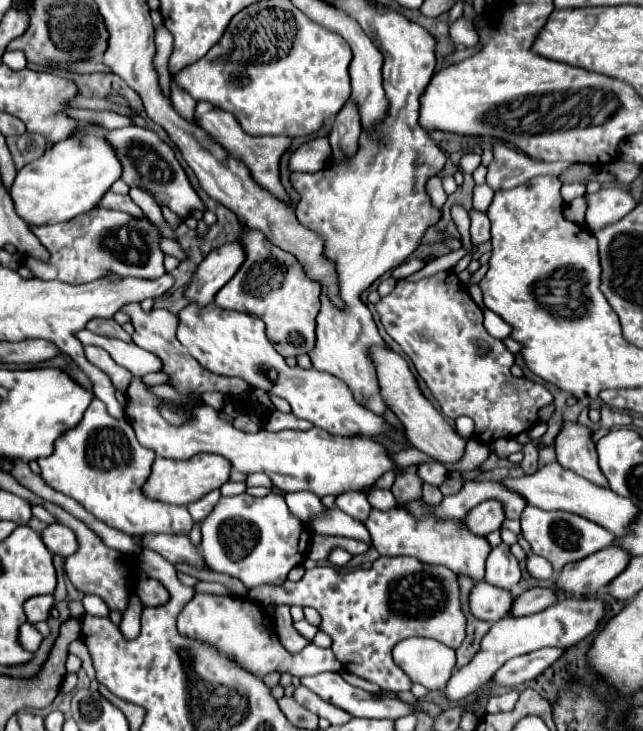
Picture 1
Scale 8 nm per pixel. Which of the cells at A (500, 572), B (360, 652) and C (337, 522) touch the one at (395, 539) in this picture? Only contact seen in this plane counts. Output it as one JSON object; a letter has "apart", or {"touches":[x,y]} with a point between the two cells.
{"A":{"touches":[484,564]},"B":{"touches":[423,563]},"C":{"touches":[368,532]}}

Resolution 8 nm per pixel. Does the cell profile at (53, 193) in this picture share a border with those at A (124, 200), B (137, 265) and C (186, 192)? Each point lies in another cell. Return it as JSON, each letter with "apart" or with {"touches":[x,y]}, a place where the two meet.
{"A":{"touches":[103,196]},"B":{"touches":[67,220]},"C":{"touches":[114,153]}}

